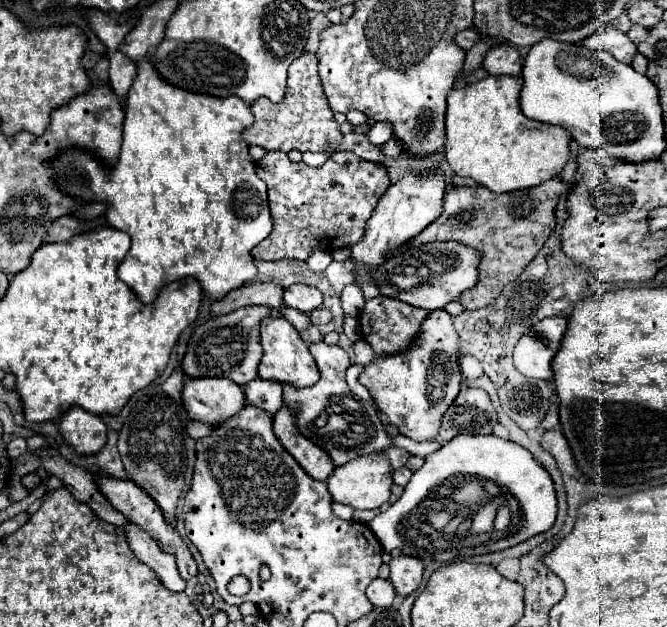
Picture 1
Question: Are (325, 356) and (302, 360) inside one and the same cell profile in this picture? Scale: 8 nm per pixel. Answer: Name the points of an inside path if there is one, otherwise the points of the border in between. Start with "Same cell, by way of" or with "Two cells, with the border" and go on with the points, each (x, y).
Two cells, with the border (283, 385), (290, 385), (294, 388), (307, 388), (318, 383), (320, 371), (310, 352), (309, 345)

